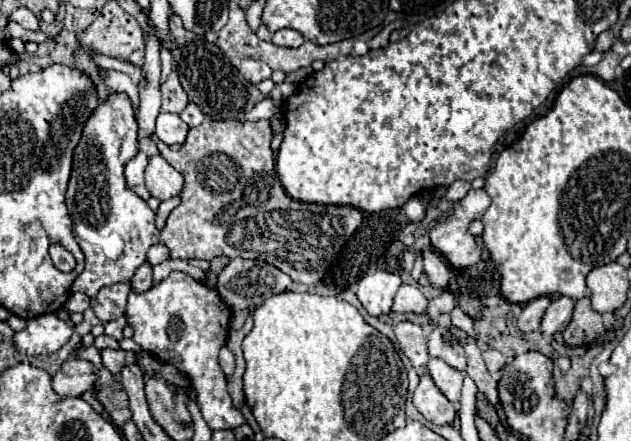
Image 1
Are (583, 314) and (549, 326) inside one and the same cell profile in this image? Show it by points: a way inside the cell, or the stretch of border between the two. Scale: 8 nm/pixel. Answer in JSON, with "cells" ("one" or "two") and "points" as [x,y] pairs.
{"cells":"two","points":[[560,334],[572,320],[573,310],[576,301]]}

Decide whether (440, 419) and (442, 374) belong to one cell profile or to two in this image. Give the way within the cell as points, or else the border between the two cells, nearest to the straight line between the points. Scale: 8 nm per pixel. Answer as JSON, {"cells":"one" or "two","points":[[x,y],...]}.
{"cells":"two","points":[[422,372],[427,373],[433,379],[435,386],[437,386],[437,388],[439,388],[439,390],[441,390],[441,392],[452,403],[457,404]]}

